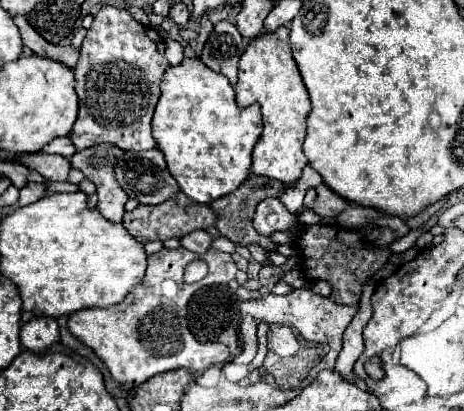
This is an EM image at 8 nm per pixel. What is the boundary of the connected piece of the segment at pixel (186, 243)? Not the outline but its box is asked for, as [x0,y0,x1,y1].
[181,231,213,255]

